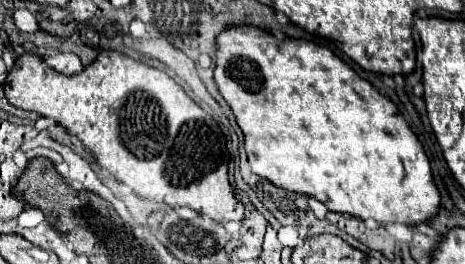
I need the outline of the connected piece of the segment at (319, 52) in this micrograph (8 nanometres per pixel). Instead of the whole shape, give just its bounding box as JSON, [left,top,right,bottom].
[214,25,440,225]

